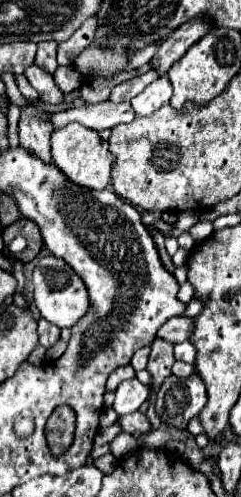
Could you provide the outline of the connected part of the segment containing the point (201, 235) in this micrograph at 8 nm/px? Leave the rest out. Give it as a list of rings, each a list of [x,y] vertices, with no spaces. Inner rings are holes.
[[[201,221],[192,226],[189,230],[190,235],[193,239],[198,242],[199,240],[203,241],[213,233],[214,228],[212,222]]]

